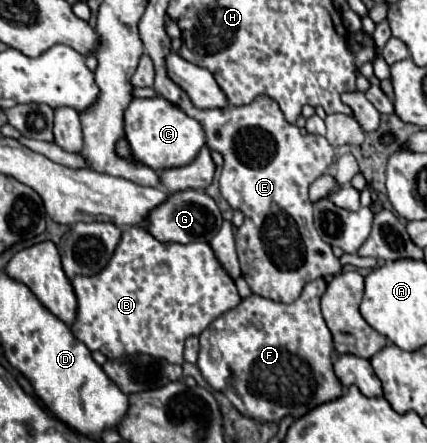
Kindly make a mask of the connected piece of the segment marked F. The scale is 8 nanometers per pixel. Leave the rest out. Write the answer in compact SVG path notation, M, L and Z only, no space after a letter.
M326 279L310 281L302 289L300 297L292 303L276 303L258 295L250 295L242 299L238 307L214 319L198 335L200 351L196 365L202 377L212 389L222 391L244 417L256 419L258 423L280 423L284 417L300 419L314 407L334 401L342 395L342 385L332 369L332 333L320 313L320 297L324 295L326 287Z

